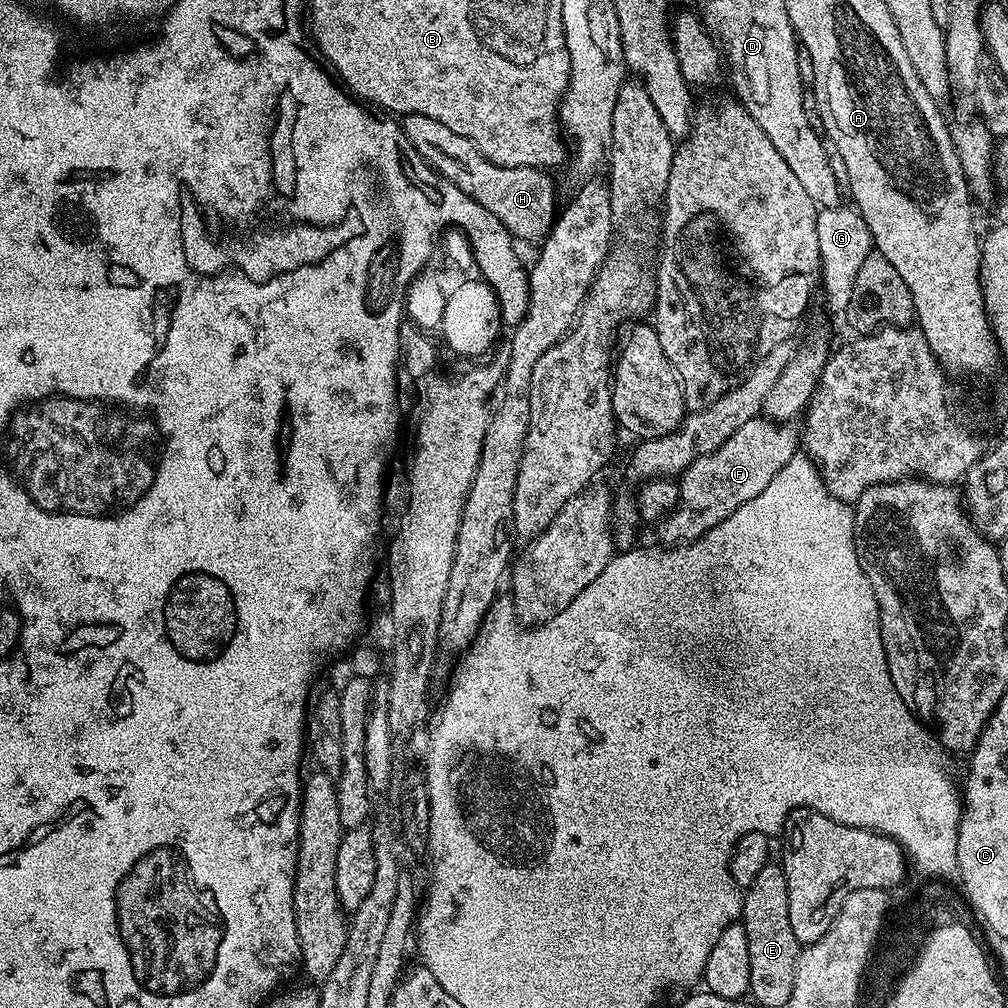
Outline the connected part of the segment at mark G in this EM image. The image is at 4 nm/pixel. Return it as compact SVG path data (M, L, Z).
M852 206L819 209L816 225L820 255L818 284L822 290L824 287L824 304L830 311L844 314L850 306L850 290L854 290L854 278L858 275L858 269L874 250L870 226L866 226L862 214Z

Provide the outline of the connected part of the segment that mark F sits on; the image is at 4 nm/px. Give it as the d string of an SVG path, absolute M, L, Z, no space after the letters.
M757 418L746 422L746 426L738 426L738 430L734 430L734 434L730 434L730 438L726 438L726 442L718 446L718 450L698 458L685 472L680 473L678 477L680 502L660 521L658 525L659 543L664 546L675 546L681 542L696 540L697 537L706 534L711 528L718 526L718 522L730 518L730 514L738 510L738 506L762 494L762 490L766 490L774 474L778 474L778 470L782 470L782 466L786 466L786 462L790 462L790 458L797 455L797 452L798 428L795 423Z

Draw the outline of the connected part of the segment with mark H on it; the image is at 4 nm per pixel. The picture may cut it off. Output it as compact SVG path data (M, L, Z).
M410 114L409 116L403 117L402 127L404 130L405 141L410 145L411 151L416 152L441 176L441 181L453 184L455 188L465 193L474 202L482 205L487 212L494 214L494 218L498 218L498 222L502 222L502 226L512 235L517 241L520 240L536 240L535 242L543 241L544 237L548 235L552 230L553 223L558 215L558 204L556 208L556 188L552 185L552 180L547 171L539 168L503 168L498 166L494 162L490 162L478 151L474 146L474 142L470 142L470 138L462 138L462 134L454 134L454 130L450 130L450 126L442 126L442 122L434 122L434 118L426 118L426 114Z

